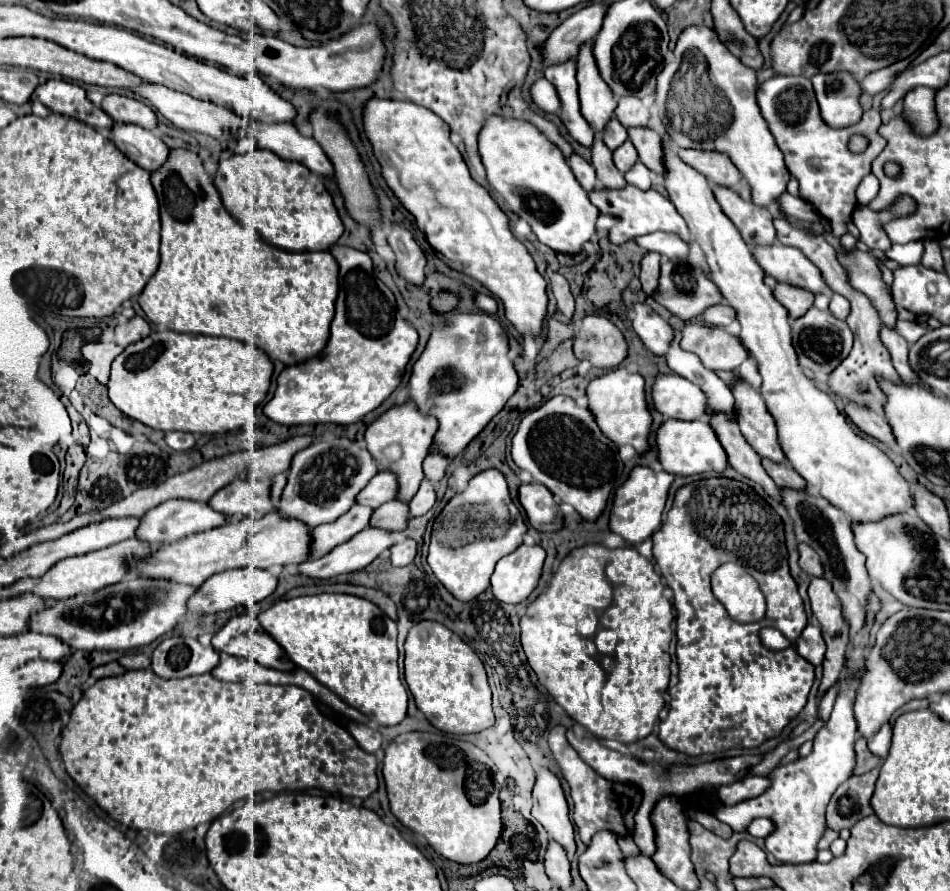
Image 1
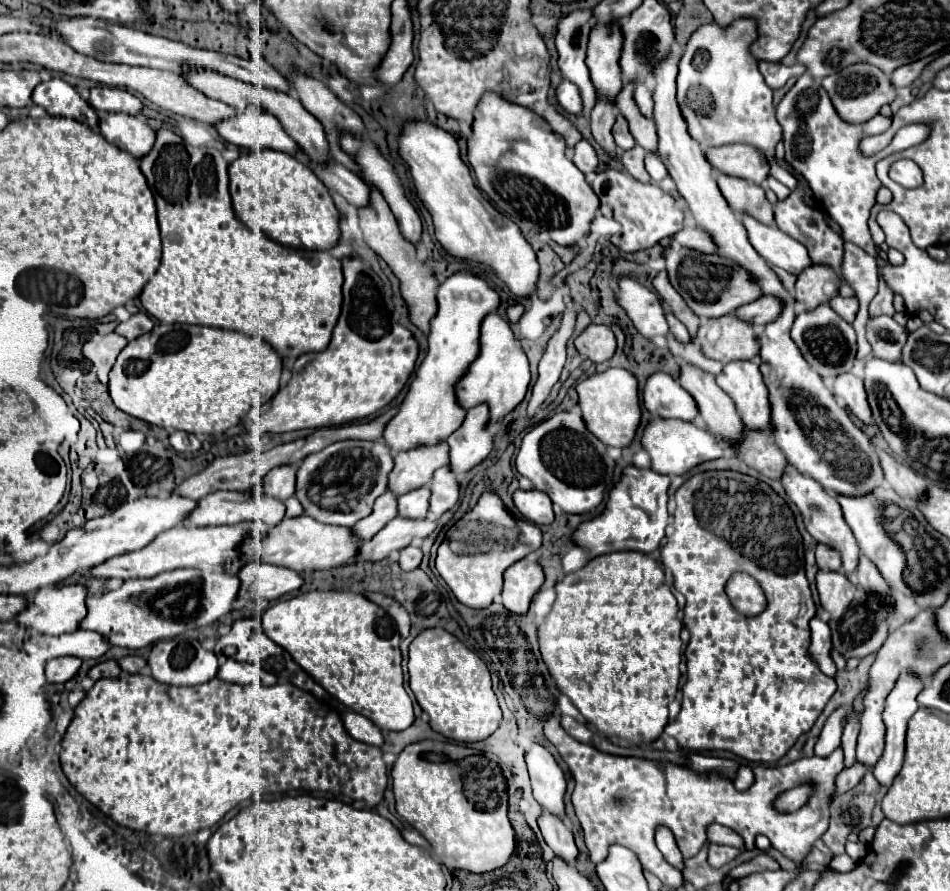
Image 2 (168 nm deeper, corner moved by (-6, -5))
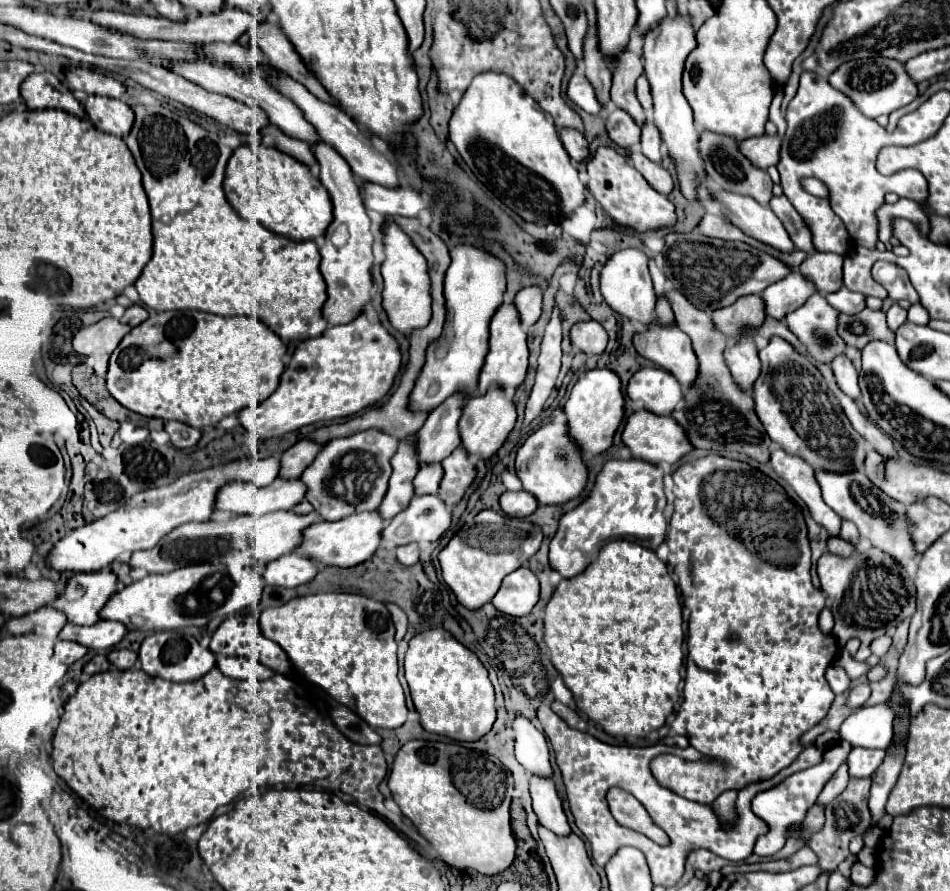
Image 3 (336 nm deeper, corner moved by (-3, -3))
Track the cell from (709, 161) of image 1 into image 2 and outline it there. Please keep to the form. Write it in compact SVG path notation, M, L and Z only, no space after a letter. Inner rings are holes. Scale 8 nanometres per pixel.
M749 145L713 147L705 151L705 157L719 173L727 173L729 177L743 177L755 185L761 185L769 173L769 163L765 157Z

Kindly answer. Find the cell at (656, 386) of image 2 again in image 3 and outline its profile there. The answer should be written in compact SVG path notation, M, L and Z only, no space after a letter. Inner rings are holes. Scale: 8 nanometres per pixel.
M644 367L634 373L626 387L628 397L642 409L656 415L670 415L682 401L682 387L670 371L660 367Z

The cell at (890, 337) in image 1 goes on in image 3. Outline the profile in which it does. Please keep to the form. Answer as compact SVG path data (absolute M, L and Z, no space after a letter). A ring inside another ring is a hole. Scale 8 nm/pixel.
M864 309L856 315L838 315L838 331L844 343L848 347L862 349L866 343L874 339L882 339L888 343L894 343L894 333L886 325L886 313L884 311L872 311Z

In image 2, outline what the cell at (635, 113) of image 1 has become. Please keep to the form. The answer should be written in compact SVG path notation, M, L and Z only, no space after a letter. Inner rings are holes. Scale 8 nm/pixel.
M637 85L635 87L635 103L637 103L637 107L639 107L639 111L643 113L643 117L647 117L647 119L651 119L653 117L653 99L651 99L651 93L647 91L647 87L645 85Z

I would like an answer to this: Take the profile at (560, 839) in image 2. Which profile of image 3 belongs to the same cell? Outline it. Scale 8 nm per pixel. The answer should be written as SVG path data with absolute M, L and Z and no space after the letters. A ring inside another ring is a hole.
M530 775L530 797L532 797L534 813L538 815L538 821L544 827L554 831L556 835L570 833L570 825L568 825L566 813L562 809L562 801L556 793L552 779Z

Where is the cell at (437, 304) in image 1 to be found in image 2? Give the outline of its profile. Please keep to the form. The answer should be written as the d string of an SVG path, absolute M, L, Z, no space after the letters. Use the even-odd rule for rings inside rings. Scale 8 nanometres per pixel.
M461 271L447 277L437 291L437 313L431 319L429 329L429 351L421 367L415 373L409 391L399 405L399 411L389 421L383 431L383 441L389 445L391 453L401 453L403 449L415 449L415 445L435 445L435 441L447 439L467 415L465 409L457 405L453 385L467 371L469 363L479 353L479 323L481 319L499 307L499 295L475 275Z

